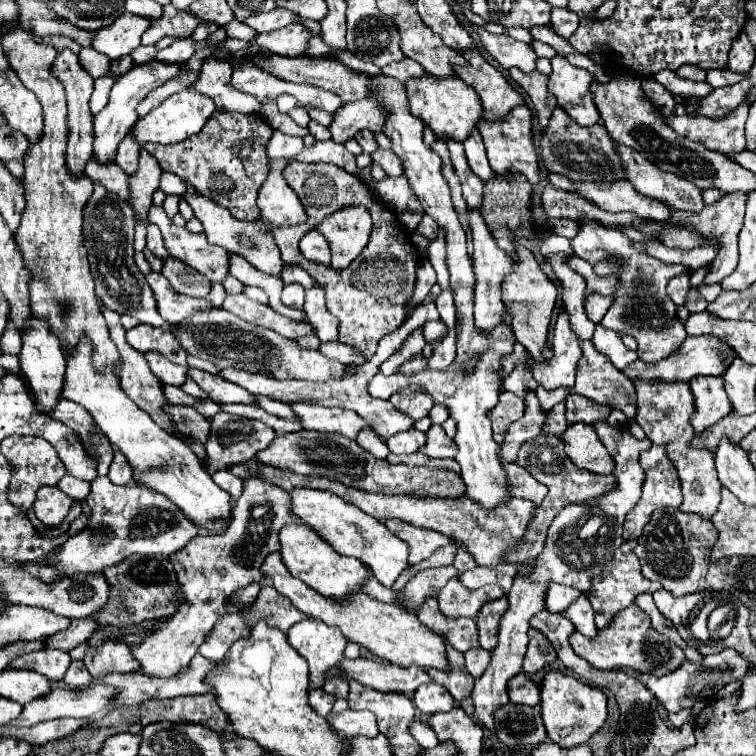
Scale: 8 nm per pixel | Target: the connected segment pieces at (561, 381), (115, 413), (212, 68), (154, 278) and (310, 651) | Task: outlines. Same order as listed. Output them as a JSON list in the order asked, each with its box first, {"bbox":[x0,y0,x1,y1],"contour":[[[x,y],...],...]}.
[{"bbox":[528,313,580,391],"contour":[[[560,313],[556,327],[554,327],[554,341],[552,341],[554,355],[544,361],[544,365],[528,367],[532,377],[542,385],[546,391],[554,391],[558,387],[574,387],[576,367],[580,361],[580,339],[570,329],[568,313]]]},{"bbox":[64,339,232,533],"contour":[[[88,339],[80,341],[78,347],[68,353],[66,361],[68,367],[64,397],[82,405],[94,417],[96,425],[110,439],[110,443],[124,453],[126,461],[134,469],[134,483],[166,495],[180,507],[180,511],[188,519],[208,529],[210,533],[224,533],[228,519],[232,517],[232,497],[210,479],[208,471],[200,465],[198,457],[180,439],[160,429],[148,417],[148,413],[140,411],[138,405],[132,405],[132,401],[128,401],[128,395],[120,389],[118,379],[110,371],[94,373],[92,345]]]},{"bbox":[192,57,262,113],"contour":[[[206,57],[202,62],[200,79],[194,83],[192,89],[214,97],[218,109],[240,111],[240,113],[260,113],[262,105],[254,101],[254,97],[248,97],[246,93],[232,89],[230,75],[232,75],[232,67],[228,63]]]},{"bbox":[146,273,210,325],"contour":[[[148,273],[146,275],[150,289],[154,291],[154,299],[156,299],[156,309],[158,313],[170,323],[176,325],[182,319],[192,317],[194,311],[198,309],[210,309],[210,303],[204,299],[194,299],[194,297],[184,297],[180,293],[176,293],[172,289],[172,285],[168,285],[168,279],[162,273]]]},{"bbox":[286,619,348,689],"contour":[[[316,619],[292,625],[286,637],[310,665],[310,689],[322,689],[326,673],[342,661],[348,639],[338,627],[328,627]]]}]

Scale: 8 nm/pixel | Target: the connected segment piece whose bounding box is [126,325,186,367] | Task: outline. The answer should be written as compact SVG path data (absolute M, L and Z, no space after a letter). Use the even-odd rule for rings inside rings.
M138 325L130 329L126 337L128 343L140 353L158 351L172 363L186 367L186 353L172 333L164 333L164 329L152 329L152 325Z

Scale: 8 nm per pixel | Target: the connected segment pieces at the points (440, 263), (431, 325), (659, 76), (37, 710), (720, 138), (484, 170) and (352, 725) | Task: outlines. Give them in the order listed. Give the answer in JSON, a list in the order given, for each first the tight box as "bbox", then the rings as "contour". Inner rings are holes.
[{"bbox":[428,229,448,289],"contour":[[[442,229],[438,231],[438,239],[428,245],[428,259],[438,273],[438,285],[446,289],[448,287],[448,267],[444,261],[444,231]]]},{"bbox":[424,321,448,343],"contour":[[[428,321],[424,325],[424,337],[426,337],[426,343],[432,343],[434,339],[440,339],[444,337],[448,331],[448,327],[442,323],[442,321]]]},{"bbox":[654,69,712,99],"contour":[[[664,69],[662,73],[656,73],[654,79],[660,81],[660,85],[664,85],[670,93],[684,95],[684,97],[704,99],[712,91],[712,87],[708,83],[696,83],[696,81],[690,81],[690,79],[682,79],[674,71],[668,71],[668,69]]]},{"bbox":[10,685,112,727],"contour":[[[90,685],[86,689],[52,689],[48,697],[38,697],[22,707],[22,713],[10,725],[14,727],[32,727],[42,721],[76,717],[90,719],[98,711],[106,709],[112,697],[110,685]]]},{"bbox":[656,103,748,157],"contour":[[[748,103],[738,105],[730,115],[726,115],[724,119],[716,119],[716,121],[708,121],[706,117],[687,115],[666,117],[658,109],[656,113],[676,133],[682,133],[682,137],[688,137],[690,141],[700,141],[702,145],[706,145],[708,149],[724,157],[734,157],[746,145],[744,123],[748,119]]]},{"bbox":[464,129,494,181],"contour":[[[478,129],[472,131],[472,137],[468,137],[468,141],[464,141],[464,149],[466,149],[466,157],[470,163],[470,169],[482,179],[488,181],[494,177],[490,165],[488,165],[488,157],[486,157],[486,149],[482,143],[482,137],[478,133]]]},{"bbox":[328,709,378,739],"contour":[[[346,709],[342,713],[328,715],[328,721],[332,723],[332,729],[336,729],[336,733],[340,737],[346,737],[346,739],[358,737],[358,735],[366,735],[366,737],[376,737],[378,735],[376,717],[368,711]]]}]

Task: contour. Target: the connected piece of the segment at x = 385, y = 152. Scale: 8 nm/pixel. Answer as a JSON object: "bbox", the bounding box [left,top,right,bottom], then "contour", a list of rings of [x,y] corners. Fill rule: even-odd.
{"bbox":[372,149,404,177],"contour":[[[376,149],[376,151],[372,153],[372,161],[378,163],[378,165],[386,171],[386,175],[398,177],[398,175],[404,173],[404,169],[402,169],[402,161],[400,161],[390,149]]]}

